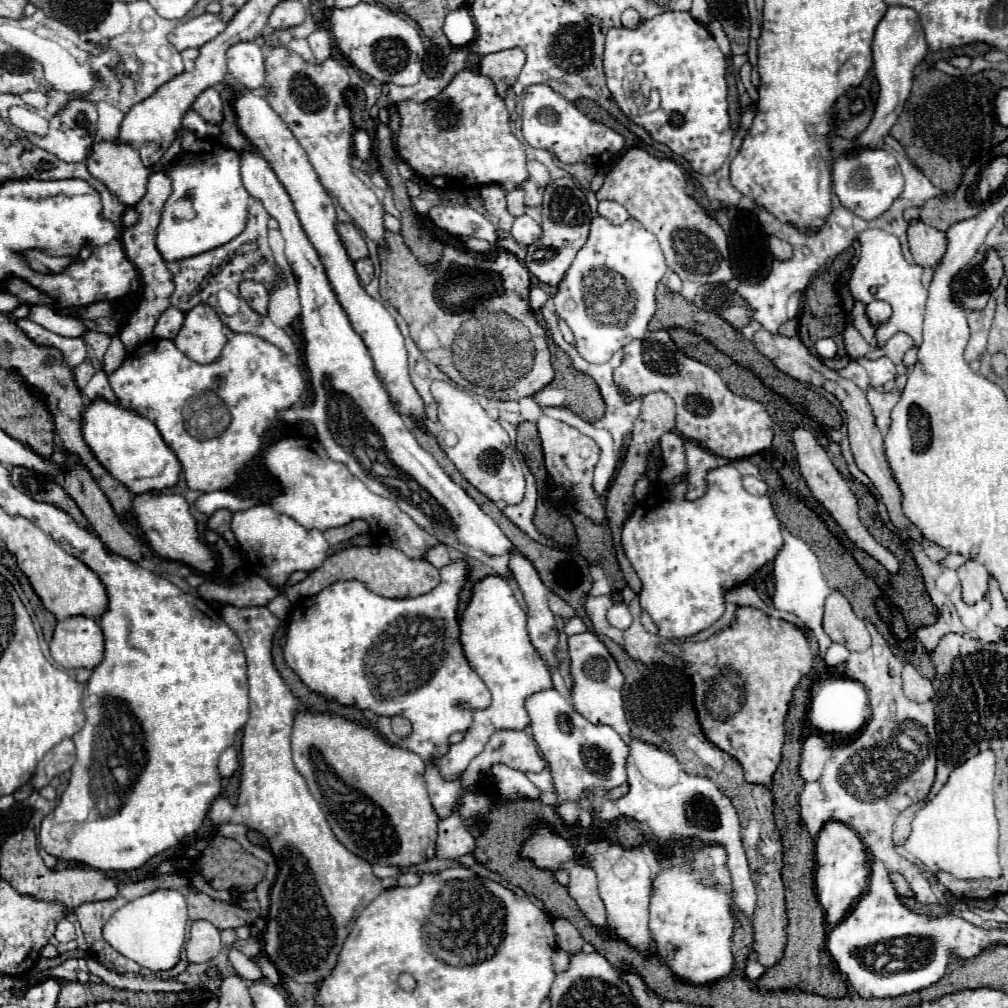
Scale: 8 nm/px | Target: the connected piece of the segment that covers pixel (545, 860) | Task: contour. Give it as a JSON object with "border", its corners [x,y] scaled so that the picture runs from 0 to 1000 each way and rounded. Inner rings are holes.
{"border":[[[533,820],[531,826],[517,840],[517,848],[527,852],[533,860],[553,864],[561,854],[570,850],[574,832],[557,832],[545,820]]]}

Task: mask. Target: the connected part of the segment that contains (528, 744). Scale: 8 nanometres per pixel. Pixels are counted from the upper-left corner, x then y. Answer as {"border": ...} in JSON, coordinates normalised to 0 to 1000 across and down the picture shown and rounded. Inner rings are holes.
{"border":[[[499,723],[487,729],[481,743],[465,757],[461,769],[457,773],[459,781],[467,781],[477,769],[485,765],[485,761],[499,757],[513,765],[537,765],[541,755],[535,751],[531,735],[521,725]]]}

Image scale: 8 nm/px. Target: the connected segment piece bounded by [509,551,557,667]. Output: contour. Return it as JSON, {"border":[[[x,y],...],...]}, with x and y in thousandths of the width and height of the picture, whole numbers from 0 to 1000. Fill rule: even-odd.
{"border":[[[515,547],[507,549],[505,566],[523,598],[523,624],[527,638],[545,662],[551,660],[551,612],[543,602],[543,582],[537,578],[529,559]]]}

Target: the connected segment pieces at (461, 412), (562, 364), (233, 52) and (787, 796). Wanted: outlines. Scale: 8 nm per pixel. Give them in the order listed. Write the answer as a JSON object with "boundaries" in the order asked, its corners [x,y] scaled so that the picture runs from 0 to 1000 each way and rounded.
{"boundaries":[[[[441,378],[428,380],[428,390],[436,404],[438,428],[434,430],[436,443],[449,457],[453,467],[483,495],[497,501],[513,501],[521,491],[521,473],[513,447],[507,443],[503,428],[487,416],[475,398],[457,384]]],[[[547,338],[547,360],[551,364],[551,376],[547,384],[561,388],[561,404],[572,410],[580,418],[592,418],[600,410],[600,400],[592,380],[572,368],[564,352]]],[[[241,41],[225,49],[227,74],[243,88],[253,90],[263,82],[263,55],[257,43]]],[[[797,674],[793,682],[789,684],[783,709],[781,709],[781,737],[777,739],[777,753],[773,757],[773,765],[767,769],[765,777],[765,787],[769,795],[769,816],[775,826],[777,834],[777,876],[779,876],[779,894],[781,894],[781,939],[777,951],[761,961],[749,977],[755,983],[775,983],[775,981],[793,981],[822,990],[834,990],[840,985],[840,979],[836,969],[834,969],[828,951],[822,947],[819,940],[819,924],[816,914],[816,902],[811,894],[809,888],[809,878],[807,878],[807,864],[809,864],[809,834],[801,826],[795,811],[793,811],[793,789],[797,785],[797,773],[793,771],[791,759],[793,759],[793,747],[795,747],[795,723],[801,711],[801,693],[803,693],[803,684],[805,684],[805,674]]]]}

